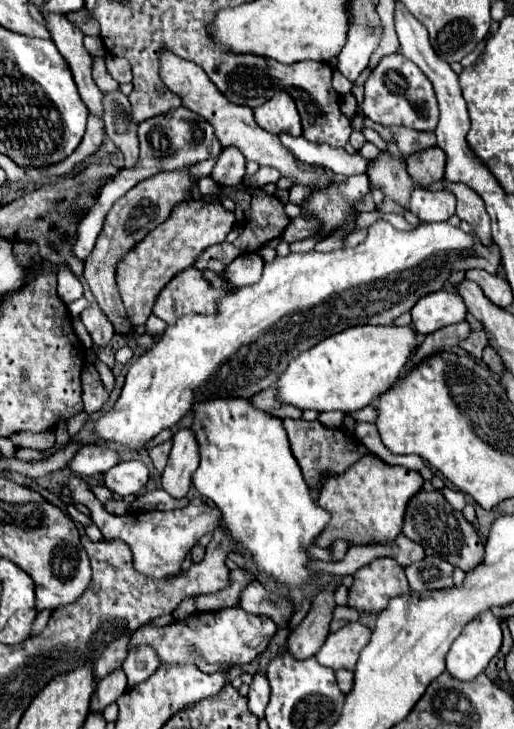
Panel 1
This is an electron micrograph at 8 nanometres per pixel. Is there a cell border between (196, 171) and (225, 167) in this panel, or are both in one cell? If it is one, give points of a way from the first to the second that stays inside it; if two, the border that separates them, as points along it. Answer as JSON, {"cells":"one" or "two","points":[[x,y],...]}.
{"cells":"two","points":[[211,176],[212,170],[216,165],[217,159]]}

